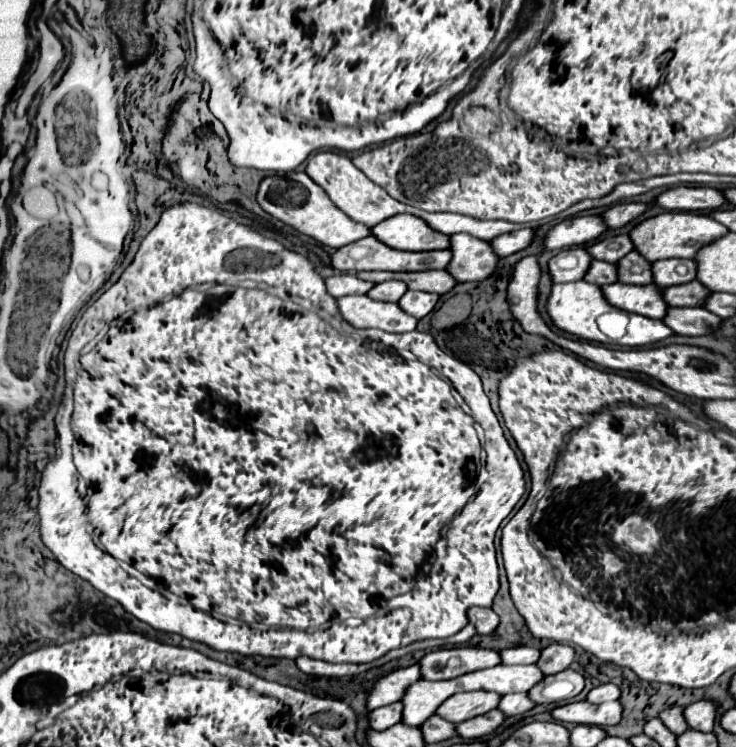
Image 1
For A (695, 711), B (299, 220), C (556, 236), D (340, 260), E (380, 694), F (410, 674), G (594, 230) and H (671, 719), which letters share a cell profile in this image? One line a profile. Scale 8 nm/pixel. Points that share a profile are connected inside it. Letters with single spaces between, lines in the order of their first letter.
A
B
C G
D
E F
H

